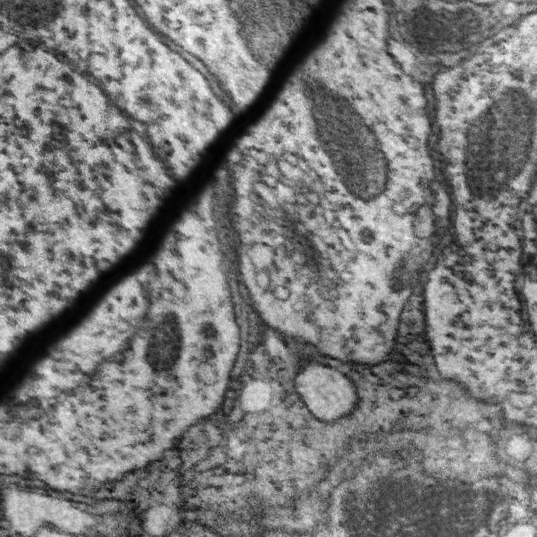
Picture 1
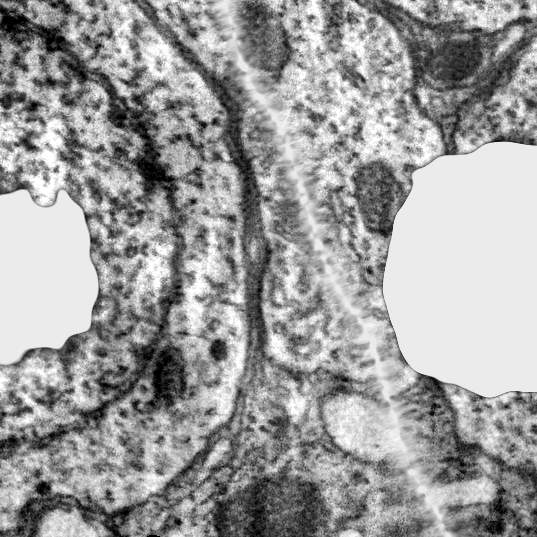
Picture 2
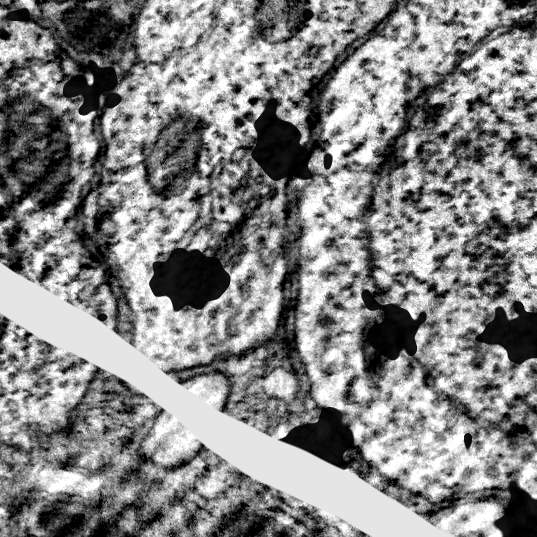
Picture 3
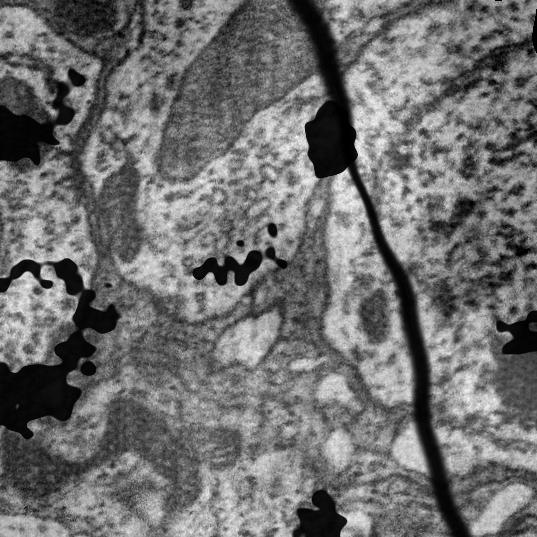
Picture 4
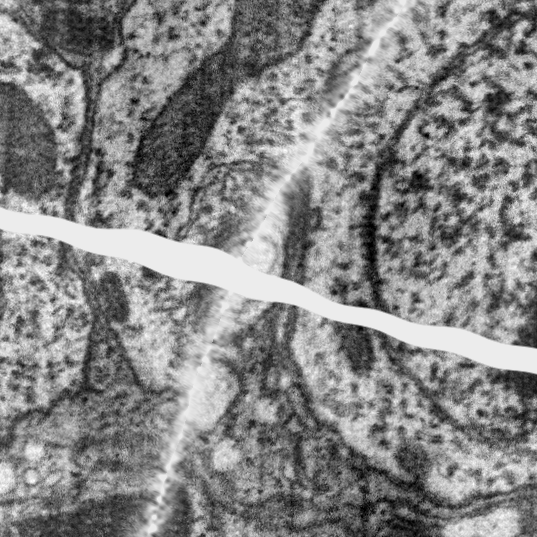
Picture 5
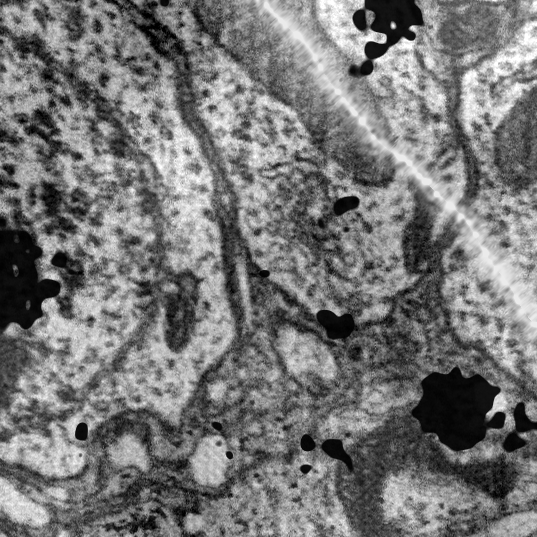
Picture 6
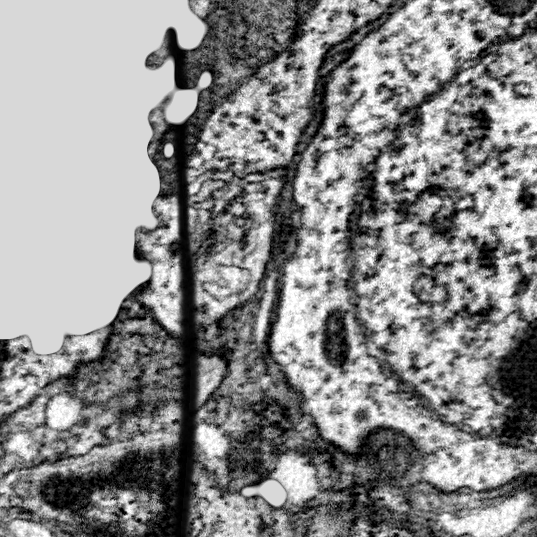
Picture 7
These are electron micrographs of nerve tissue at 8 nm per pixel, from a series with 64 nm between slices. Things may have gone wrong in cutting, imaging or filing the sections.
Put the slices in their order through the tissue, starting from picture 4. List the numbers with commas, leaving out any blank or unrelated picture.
4, 6, 7, 5, 1, 3, 2

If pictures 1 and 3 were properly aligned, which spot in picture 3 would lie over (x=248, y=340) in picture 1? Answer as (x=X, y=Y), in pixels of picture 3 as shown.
(x=285, y=333)

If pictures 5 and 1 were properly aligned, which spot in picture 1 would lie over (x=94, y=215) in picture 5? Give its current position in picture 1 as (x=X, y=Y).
(x=427, y=207)

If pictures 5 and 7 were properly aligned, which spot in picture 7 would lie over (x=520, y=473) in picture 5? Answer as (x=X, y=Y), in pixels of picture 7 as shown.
(x=513, y=472)

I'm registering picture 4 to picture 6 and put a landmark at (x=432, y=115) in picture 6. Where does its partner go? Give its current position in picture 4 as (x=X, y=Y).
(x=124, y=104)

